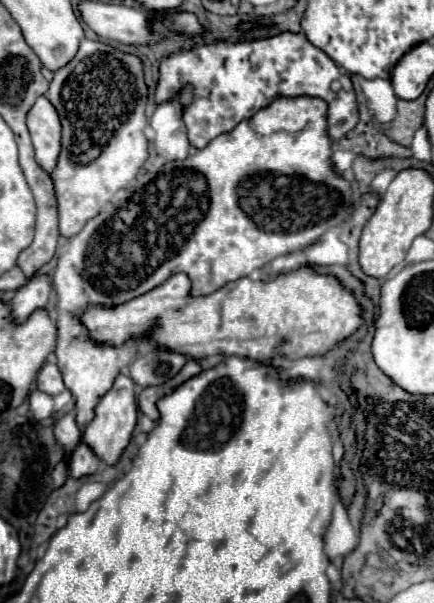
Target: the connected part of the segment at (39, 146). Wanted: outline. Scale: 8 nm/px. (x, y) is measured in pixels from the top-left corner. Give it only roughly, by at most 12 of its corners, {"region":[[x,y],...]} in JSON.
{"region":[[47,97],[27,115],[37,163],[51,173],[61,121]]}

